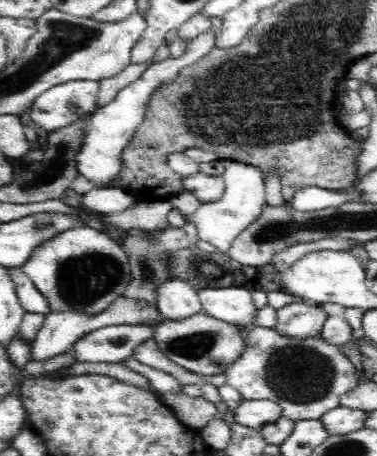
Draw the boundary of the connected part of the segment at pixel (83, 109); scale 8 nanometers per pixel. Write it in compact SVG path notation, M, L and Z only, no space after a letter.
M69 81L41 93L32 105L31 118L43 134L73 124L96 109L97 81Z

